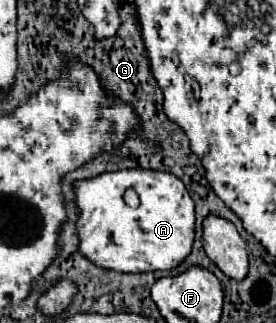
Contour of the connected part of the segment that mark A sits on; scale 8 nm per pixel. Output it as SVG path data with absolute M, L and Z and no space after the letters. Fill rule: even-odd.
M119 170L119 172L105 172L97 178L83 180L75 184L77 206L81 210L77 230L81 238L79 252L87 256L101 268L117 270L117 272L153 272L153 270L173 270L177 268L189 254L195 242L195 204L185 188L185 184L169 174L157 170ZM127 188L133 188L141 204L139 208L129 208L123 200Z

